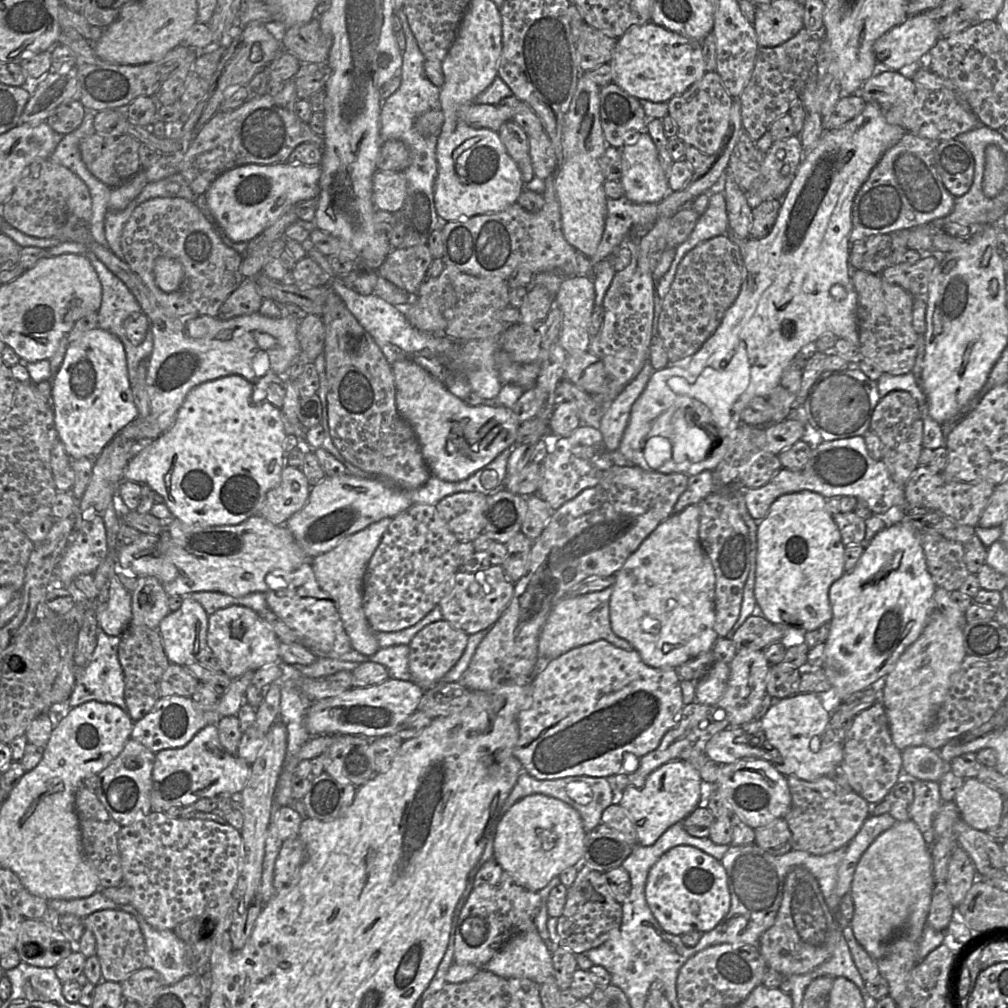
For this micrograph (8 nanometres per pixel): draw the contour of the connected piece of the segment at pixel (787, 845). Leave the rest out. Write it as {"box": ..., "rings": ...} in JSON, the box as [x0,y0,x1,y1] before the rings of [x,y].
{"box":[754,818,792,855],"rings":[[[784,818],[754,829],[755,843],[772,855],[783,855],[792,850],[792,833]]]}

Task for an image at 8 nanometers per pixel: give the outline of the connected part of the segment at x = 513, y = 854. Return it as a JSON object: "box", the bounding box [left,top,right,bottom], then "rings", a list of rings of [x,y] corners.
{"box":[494,795,586,892],"rings":[[[528,795],[517,801],[498,823],[494,859],[516,884],[538,892],[566,868],[582,863],[586,834],[580,814],[572,806],[547,795]]]}

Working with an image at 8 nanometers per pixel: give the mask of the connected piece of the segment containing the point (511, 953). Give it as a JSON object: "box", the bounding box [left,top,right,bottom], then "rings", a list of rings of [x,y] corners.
{"box":[483,924,553,985],"rings":[[[534,924],[507,940],[483,968],[506,979],[528,978],[541,985],[553,976],[552,953]]]}

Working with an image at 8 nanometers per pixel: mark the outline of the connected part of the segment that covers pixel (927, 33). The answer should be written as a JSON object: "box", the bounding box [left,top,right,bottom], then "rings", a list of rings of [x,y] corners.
{"box":[874,13,940,72],"rings":[[[927,13],[907,16],[903,23],[874,42],[876,72],[899,71],[910,64],[922,64],[940,37],[939,21],[933,20]]]}

